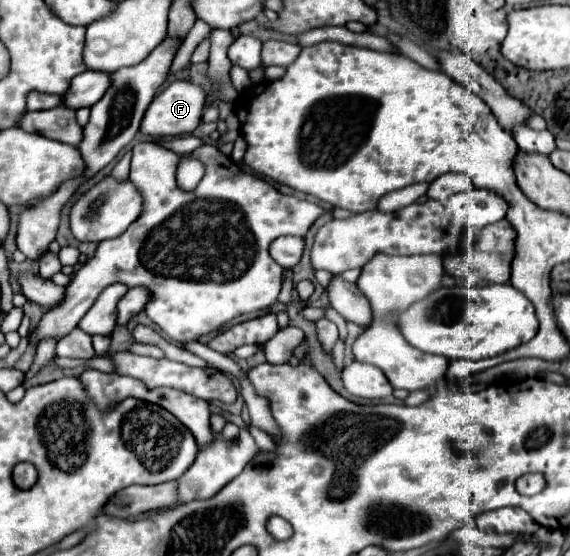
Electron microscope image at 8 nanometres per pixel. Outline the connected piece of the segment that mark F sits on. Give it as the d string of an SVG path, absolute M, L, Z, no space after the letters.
M176 80L166 90L162 90L152 104L148 106L140 132L150 136L182 136L194 132L202 122L202 110L206 106L206 92L202 86L188 82L188 80Z

